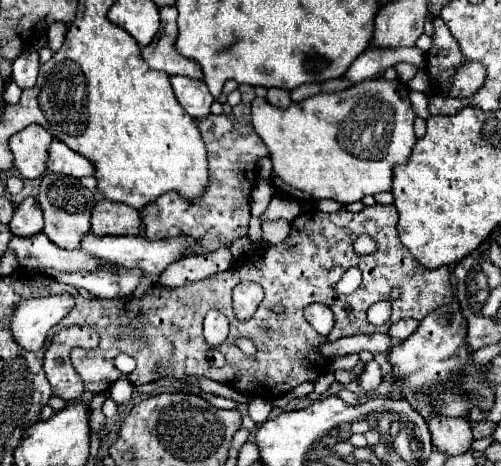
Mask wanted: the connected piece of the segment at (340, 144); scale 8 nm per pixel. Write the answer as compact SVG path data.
M382 77L356 83L342 93L314 95L300 105L292 103L288 109L278 109L260 97L252 101L252 125L270 151L272 183L278 191L300 203L334 199L340 205L348 205L360 201L364 195L390 191L394 167L408 163L416 143L414 119L416 115L408 101L408 85L398 79L386 81Z

